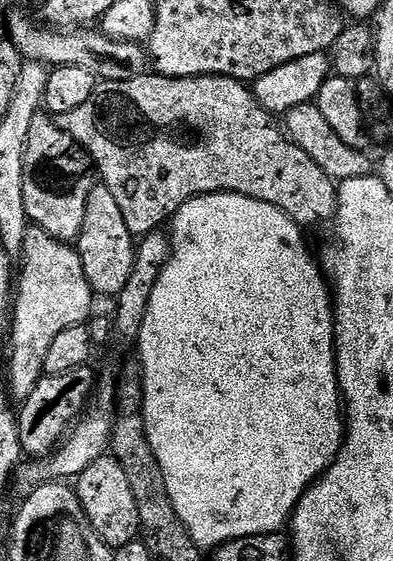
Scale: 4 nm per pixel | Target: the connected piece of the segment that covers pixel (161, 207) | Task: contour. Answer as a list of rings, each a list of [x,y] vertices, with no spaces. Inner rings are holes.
[[[133,74],[127,80],[123,81],[109,81],[104,80],[102,82],[96,83],[93,94],[89,94],[89,99],[85,101],[82,106],[77,106],[77,110],[72,112],[65,113],[63,116],[58,117],[57,123],[59,127],[65,129],[67,133],[70,134],[84,150],[91,155],[92,165],[97,169],[98,179],[101,181],[109,191],[112,192],[113,198],[117,198],[117,206],[121,206],[121,210],[125,214],[125,226],[129,226],[132,236],[136,238],[142,238],[149,235],[151,232],[162,229],[165,222],[170,221],[171,217],[174,216],[175,211],[186,202],[186,200],[192,200],[195,196],[204,196],[209,192],[239,192],[242,196],[248,196],[249,198],[257,198],[261,202],[269,202],[273,206],[277,206],[288,216],[290,220],[294,220],[296,224],[300,226],[308,226],[307,224],[327,224],[330,225],[335,219],[335,211],[339,205],[339,194],[337,191],[336,181],[329,178],[329,174],[325,174],[325,170],[321,170],[321,166],[317,166],[317,162],[313,162],[313,158],[309,158],[309,154],[305,154],[305,150],[301,150],[301,146],[297,146],[291,141],[290,136],[287,135],[286,131],[281,127],[280,121],[279,124],[270,116],[269,113],[263,109],[263,104],[250,92],[248,85],[242,80],[235,80],[232,76],[190,76],[189,78],[173,78],[172,76],[161,76],[158,74]]]

